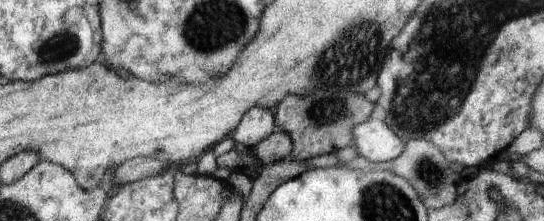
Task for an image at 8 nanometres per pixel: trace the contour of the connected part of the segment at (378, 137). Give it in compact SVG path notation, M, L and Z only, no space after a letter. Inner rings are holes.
M368 119L352 128L352 138L359 156L370 162L388 162L404 152L405 140L398 138L384 121Z

